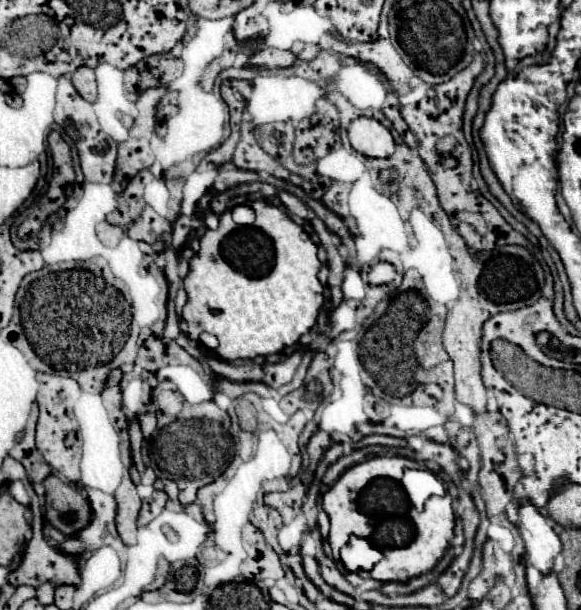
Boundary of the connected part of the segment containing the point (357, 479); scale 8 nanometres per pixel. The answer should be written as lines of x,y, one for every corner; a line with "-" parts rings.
382,456
354,464
322,498
322,508
330,518
328,542
336,560
338,550
352,534
370,538
384,552
384,558
370,572
360,572
360,576
370,576
382,582
408,582
410,578
430,572
454,538
456,516
450,494
428,498
424,510
416,510
408,502
400,484
404,468
418,468
418,462
404,456

